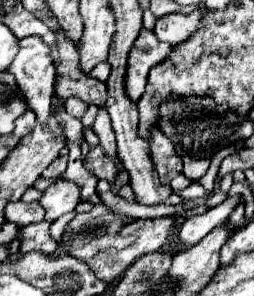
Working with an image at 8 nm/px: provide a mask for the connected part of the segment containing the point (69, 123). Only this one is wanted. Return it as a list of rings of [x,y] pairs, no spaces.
[[[59,108],[59,110],[55,110],[55,112],[57,112],[57,116],[59,116],[59,122],[63,124],[65,136],[67,136],[71,142],[81,144],[81,138],[83,138],[83,124],[81,124],[81,120],[69,116],[69,114],[65,112],[65,108]]]

